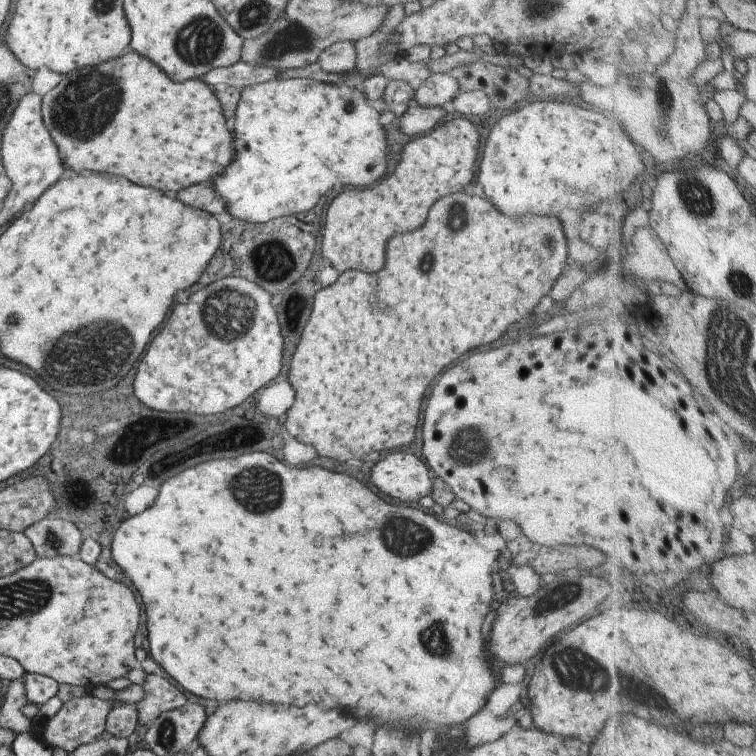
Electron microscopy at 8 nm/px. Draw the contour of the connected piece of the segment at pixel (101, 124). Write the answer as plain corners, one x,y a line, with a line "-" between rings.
128,49
101,64
61,75
59,82
39,97
39,105
43,126
56,144
65,168
73,172
107,172
139,186
177,192
197,182
209,184
232,161
232,134
224,124
221,107
213,92
200,79
174,83
157,65

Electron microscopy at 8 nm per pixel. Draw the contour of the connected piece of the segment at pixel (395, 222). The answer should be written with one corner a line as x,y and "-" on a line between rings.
451,118
428,133
409,138
389,176
371,188
343,190
331,200
323,218
321,254
337,272
361,270
377,272
383,264
385,242
393,234
421,226
429,206
451,192
463,190
473,178
479,152
479,135
465,118

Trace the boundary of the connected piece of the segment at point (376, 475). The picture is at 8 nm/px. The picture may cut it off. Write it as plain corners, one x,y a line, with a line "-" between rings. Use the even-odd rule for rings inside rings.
389,452
379,460
369,480
385,496
399,502
415,502
430,493
431,480
427,477
428,466
411,452

